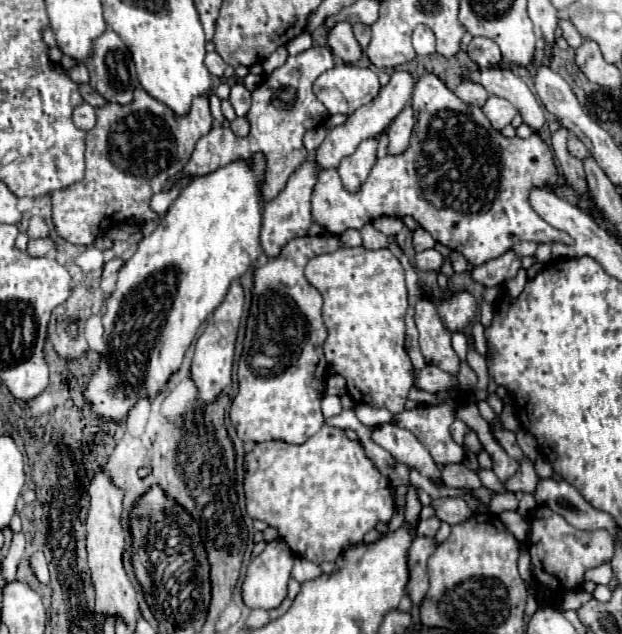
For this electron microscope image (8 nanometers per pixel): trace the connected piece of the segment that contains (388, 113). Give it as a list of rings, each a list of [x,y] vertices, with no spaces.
[[[395,71],[395,73],[391,75],[389,85],[383,87],[383,89],[379,91],[379,95],[377,95],[371,103],[359,107],[355,113],[351,113],[351,115],[347,117],[347,121],[345,121],[343,125],[333,127],[333,129],[327,133],[327,137],[325,137],[323,143],[317,147],[317,153],[315,153],[315,163],[317,163],[317,167],[319,167],[319,169],[337,169],[339,163],[341,163],[341,159],[347,157],[347,155],[351,155],[351,153],[359,147],[361,141],[381,135],[381,133],[393,123],[393,119],[401,113],[401,109],[407,105],[407,101],[411,99],[413,85],[415,85],[415,81],[413,81],[413,77],[411,77],[409,73],[405,73],[405,71]]]

